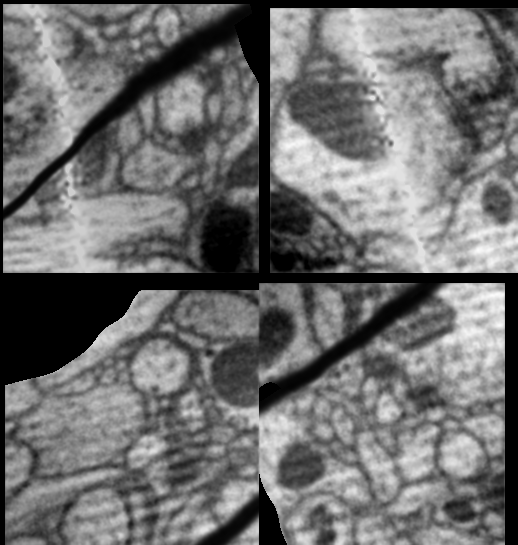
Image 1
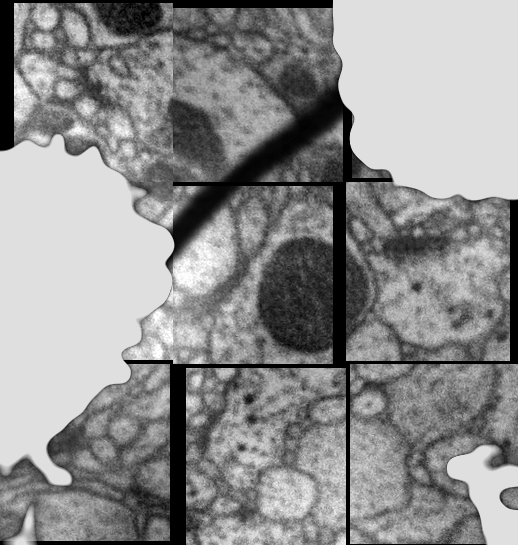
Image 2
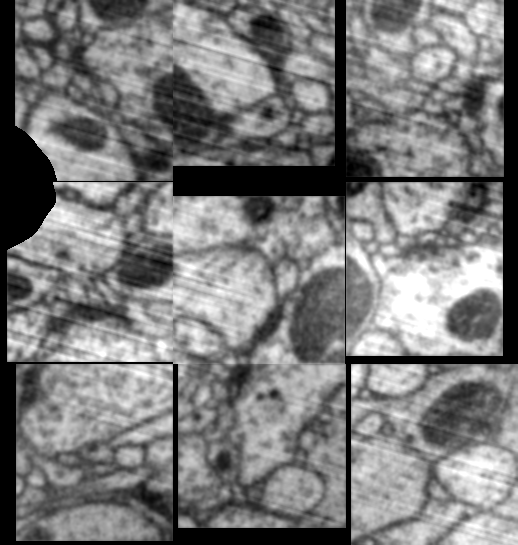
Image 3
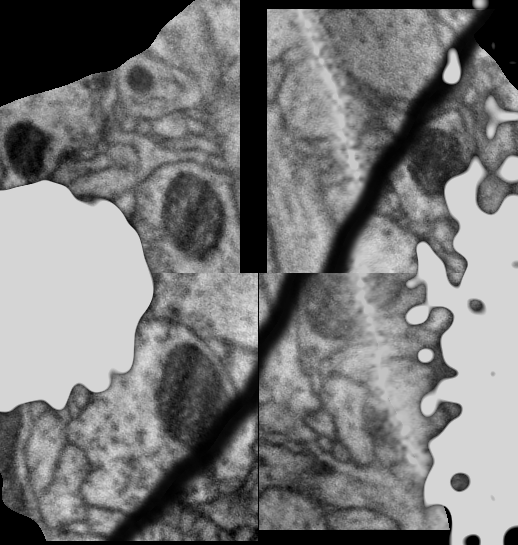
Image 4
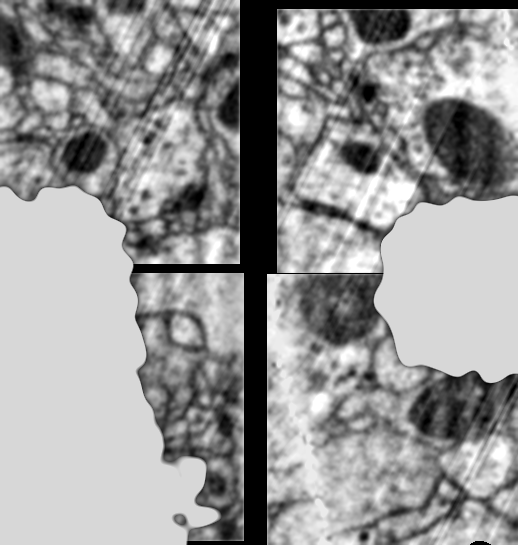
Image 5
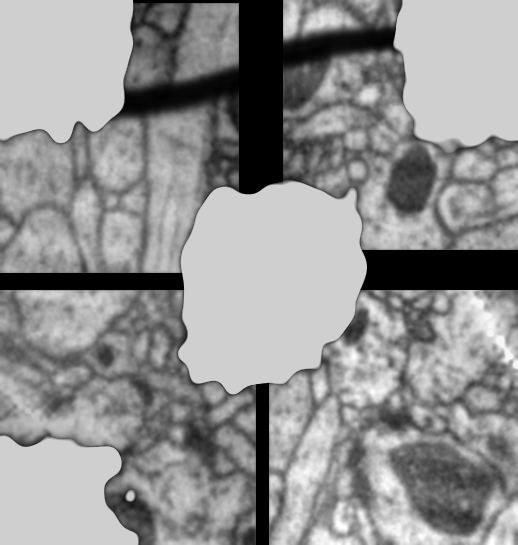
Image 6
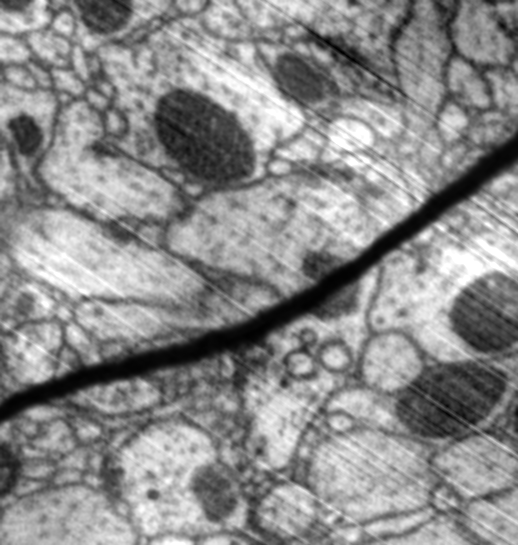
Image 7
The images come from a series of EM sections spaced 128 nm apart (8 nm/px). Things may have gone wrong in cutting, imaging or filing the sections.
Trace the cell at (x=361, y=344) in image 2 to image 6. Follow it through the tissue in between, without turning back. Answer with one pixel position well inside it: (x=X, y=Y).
(x=115, y=131)

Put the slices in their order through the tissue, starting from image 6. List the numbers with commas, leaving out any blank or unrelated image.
6, 4, 1, 7, 5, 3, 2

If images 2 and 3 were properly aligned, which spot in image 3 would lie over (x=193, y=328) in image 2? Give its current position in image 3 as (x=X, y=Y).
(x=227, y=359)

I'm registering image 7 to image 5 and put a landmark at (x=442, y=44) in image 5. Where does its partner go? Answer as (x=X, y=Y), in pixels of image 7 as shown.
(x=166, y=30)

